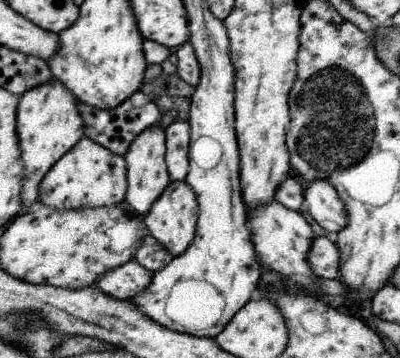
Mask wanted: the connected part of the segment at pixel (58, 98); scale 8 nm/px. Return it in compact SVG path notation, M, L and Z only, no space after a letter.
M50 80L46 84L40 84L22 96L18 96L18 108L16 108L16 136L20 142L20 160L24 164L24 186L22 186L22 204L24 210L28 212L38 206L38 184L42 182L44 174L64 156L68 154L78 140L84 138L86 126L84 118L80 114L80 102L78 98L60 82L60 80Z

